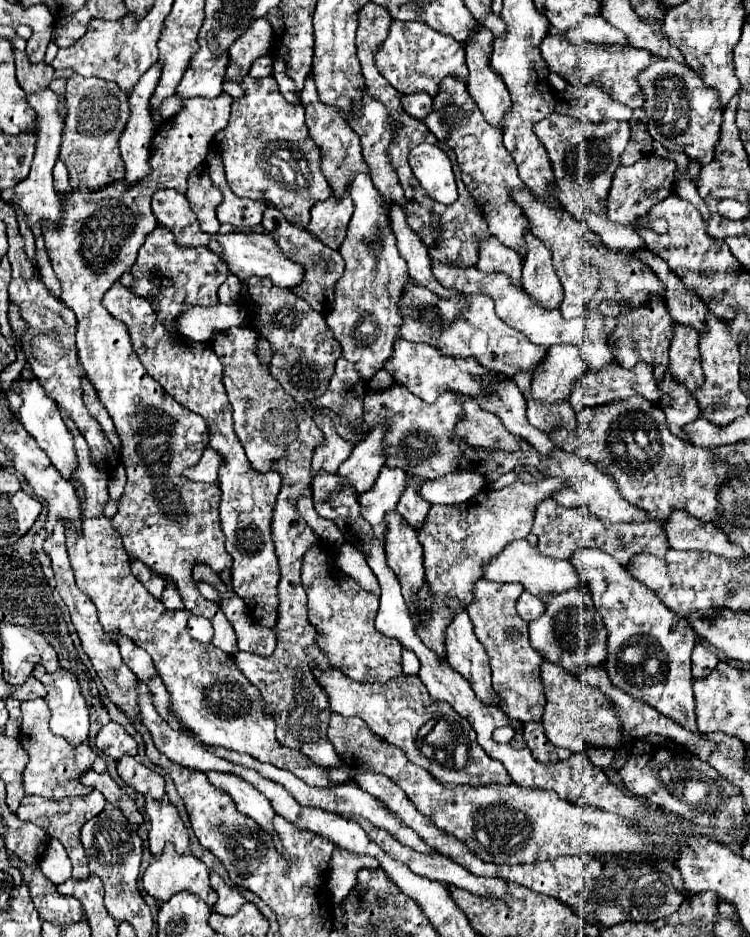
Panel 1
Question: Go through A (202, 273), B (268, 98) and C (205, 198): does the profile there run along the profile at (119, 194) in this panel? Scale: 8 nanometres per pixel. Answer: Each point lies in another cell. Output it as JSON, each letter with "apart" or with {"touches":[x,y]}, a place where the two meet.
{"A":{"touches":[141,246]},"B":{"touches":[224,125]},"C":{"touches":[188,176]}}

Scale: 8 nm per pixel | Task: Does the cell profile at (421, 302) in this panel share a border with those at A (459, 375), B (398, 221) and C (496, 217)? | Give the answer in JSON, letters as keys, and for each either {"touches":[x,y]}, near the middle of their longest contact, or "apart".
{"A":{"touches":[447,355]},"B":{"touches":[430,290]},"C":"apart"}

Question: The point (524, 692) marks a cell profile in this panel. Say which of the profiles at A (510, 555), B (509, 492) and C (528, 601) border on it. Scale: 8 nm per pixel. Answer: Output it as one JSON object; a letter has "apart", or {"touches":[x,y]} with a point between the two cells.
{"A":{"touches":[504,582]},"B":{"touches":[472,589]},"C":{"touches":[518,612]}}

